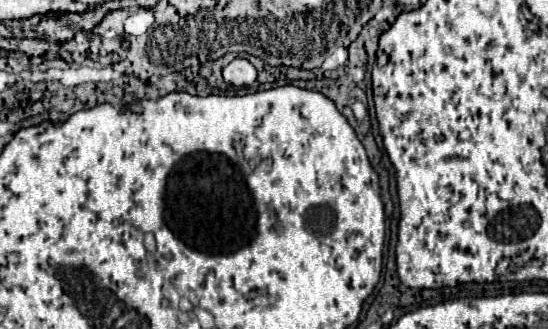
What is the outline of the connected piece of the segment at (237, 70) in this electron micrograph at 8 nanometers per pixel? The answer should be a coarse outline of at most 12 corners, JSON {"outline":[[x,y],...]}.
{"outline":[[236,57],[224,67],[224,81],[246,87],[256,81],[254,65]]}

